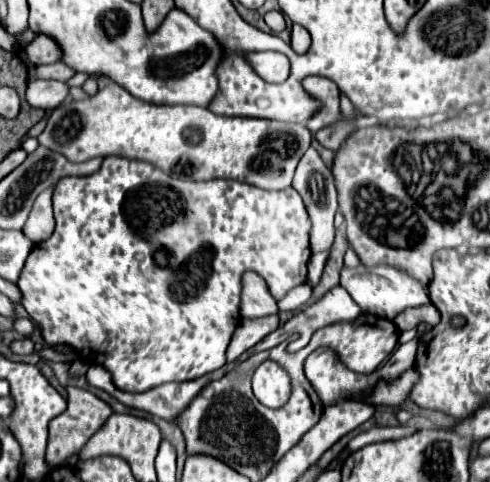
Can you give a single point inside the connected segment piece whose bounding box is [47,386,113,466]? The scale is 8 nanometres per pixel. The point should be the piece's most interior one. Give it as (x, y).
(85, 414)

